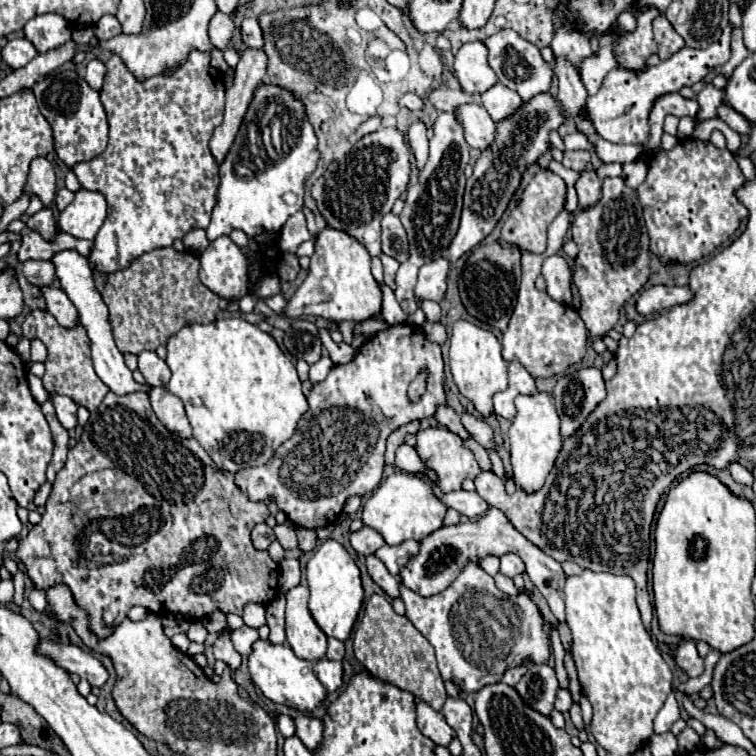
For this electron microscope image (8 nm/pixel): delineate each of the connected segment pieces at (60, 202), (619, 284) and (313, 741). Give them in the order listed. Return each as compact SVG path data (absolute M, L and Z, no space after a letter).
M61 188L61 190L57 192L57 198L55 198L57 210L59 210L59 212L63 212L63 210L73 202L73 198L75 198L75 194L73 194L73 192L69 192L67 188Z
M603 178L599 202L589 208L577 210L571 230L575 232L573 240L579 248L579 254L575 258L575 270L573 270L573 282L581 294L579 316L583 318L591 336L605 336L619 320L619 310L623 308L623 304L643 288L651 272L649 270L649 234L643 220L643 206L635 190L629 188L623 182L623 178Z
M299 714L293 718L295 722L295 736L309 748L315 750L321 742L321 734L323 734L323 726L321 720L307 716L307 714Z

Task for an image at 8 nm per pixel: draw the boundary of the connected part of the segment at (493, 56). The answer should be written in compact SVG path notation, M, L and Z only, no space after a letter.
M501 30L489 36L485 44L489 48L489 66L499 76L499 82L515 90L523 100L529 100L535 94L547 92L551 88L551 82L553 82L551 64L543 60L541 50L537 46L531 46L531 42L527 42L525 38L519 38L519 34L515 34L513 30Z

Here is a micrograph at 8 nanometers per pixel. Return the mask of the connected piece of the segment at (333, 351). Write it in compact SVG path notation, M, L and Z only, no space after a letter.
M319 328L319 336L321 336L321 342L323 342L323 346L327 348L333 364L347 364L349 360L353 360L353 356L355 356L355 348L353 348L353 346L345 344L345 342L335 344L335 342L331 340L327 328Z

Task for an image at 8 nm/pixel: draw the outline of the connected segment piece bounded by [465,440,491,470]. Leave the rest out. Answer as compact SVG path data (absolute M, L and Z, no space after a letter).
M465 440L465 446L473 450L473 454L475 454L477 462L479 462L481 470L491 470L491 460L489 460L489 454L487 454L487 450L483 446L479 446L475 440Z

